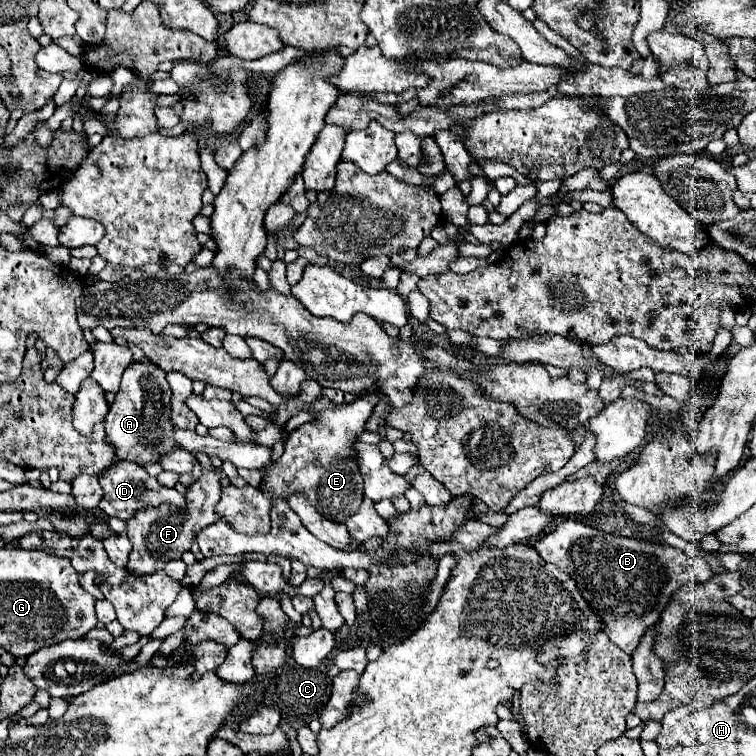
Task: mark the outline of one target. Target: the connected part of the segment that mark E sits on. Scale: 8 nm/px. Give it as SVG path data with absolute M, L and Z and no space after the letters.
M377 394L361 396L359 400L327 410L319 414L319 418L293 430L285 442L283 456L267 474L267 488L281 498L287 498L293 492L303 492L323 516L335 522L345 522L347 516L355 514L363 500L363 478L353 460L355 452L349 446L355 444L355 434L365 430L365 422L377 400Z

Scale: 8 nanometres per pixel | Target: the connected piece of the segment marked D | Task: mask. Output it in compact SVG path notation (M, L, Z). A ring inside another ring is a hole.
M117 462L111 468L107 468L101 478L99 484L103 488L103 498L99 502L99 508L107 514L107 516L117 516L123 520L129 520L135 516L135 512L141 506L159 506L163 502L173 502L175 506L183 508L185 506L185 496L179 494L175 488L165 488L157 482L157 478L149 476L139 464L133 462Z

